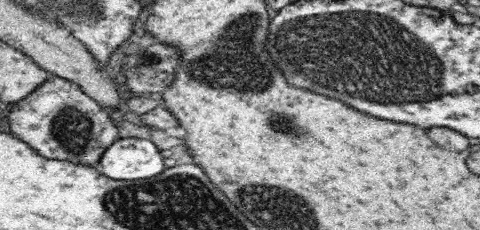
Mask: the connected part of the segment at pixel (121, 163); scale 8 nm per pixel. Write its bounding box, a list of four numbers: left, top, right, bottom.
[97,134,165,180]

